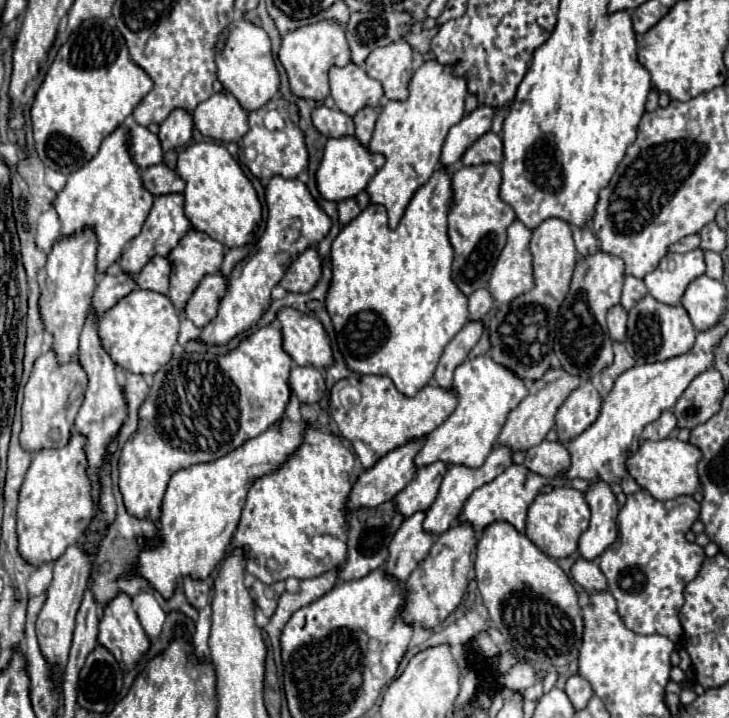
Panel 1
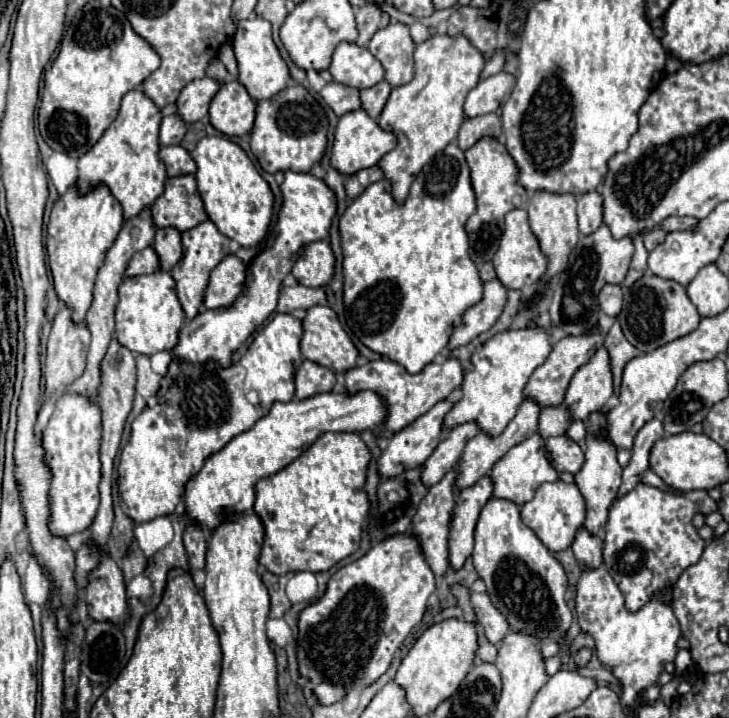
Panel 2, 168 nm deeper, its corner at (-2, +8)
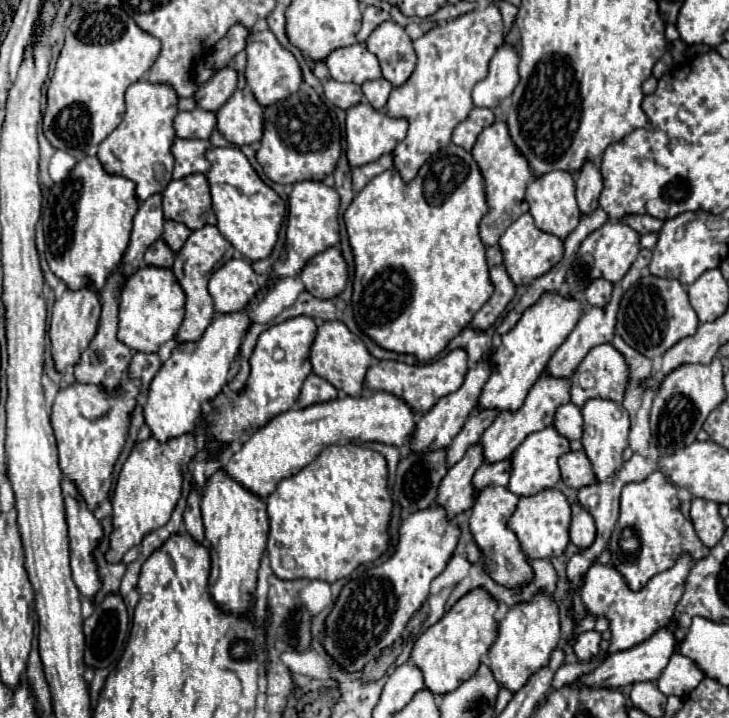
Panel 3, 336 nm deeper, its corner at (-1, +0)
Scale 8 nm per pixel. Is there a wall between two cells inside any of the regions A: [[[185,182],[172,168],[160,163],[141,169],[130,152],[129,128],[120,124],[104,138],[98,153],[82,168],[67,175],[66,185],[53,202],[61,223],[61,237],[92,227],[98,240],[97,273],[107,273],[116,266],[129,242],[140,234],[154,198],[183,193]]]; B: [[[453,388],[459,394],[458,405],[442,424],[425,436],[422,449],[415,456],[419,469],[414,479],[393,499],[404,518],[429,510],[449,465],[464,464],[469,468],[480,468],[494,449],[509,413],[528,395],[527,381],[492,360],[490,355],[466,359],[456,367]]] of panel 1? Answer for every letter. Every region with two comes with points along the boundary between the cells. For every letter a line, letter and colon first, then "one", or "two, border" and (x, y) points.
A: two, border (141, 169), (140, 174), (143, 185), (155, 196)
B: two, border (448, 465), (443, 460), (437, 459), (419, 467)

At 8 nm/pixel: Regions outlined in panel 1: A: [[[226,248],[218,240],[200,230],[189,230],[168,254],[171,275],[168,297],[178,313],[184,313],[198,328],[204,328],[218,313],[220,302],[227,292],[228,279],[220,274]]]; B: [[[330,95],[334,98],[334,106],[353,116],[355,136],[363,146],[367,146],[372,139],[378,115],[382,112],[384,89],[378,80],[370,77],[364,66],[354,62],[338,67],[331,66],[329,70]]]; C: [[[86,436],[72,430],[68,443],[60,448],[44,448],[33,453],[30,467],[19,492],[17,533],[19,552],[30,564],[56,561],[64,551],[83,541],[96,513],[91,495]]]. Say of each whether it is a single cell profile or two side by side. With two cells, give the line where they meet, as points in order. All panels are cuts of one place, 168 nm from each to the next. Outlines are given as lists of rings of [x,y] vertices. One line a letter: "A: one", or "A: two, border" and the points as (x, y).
A: two, border (219, 273), (209, 273), (199, 283), (185, 303), (183, 312)
B: two, border (381, 104), (364, 105), (353, 116)
C: one

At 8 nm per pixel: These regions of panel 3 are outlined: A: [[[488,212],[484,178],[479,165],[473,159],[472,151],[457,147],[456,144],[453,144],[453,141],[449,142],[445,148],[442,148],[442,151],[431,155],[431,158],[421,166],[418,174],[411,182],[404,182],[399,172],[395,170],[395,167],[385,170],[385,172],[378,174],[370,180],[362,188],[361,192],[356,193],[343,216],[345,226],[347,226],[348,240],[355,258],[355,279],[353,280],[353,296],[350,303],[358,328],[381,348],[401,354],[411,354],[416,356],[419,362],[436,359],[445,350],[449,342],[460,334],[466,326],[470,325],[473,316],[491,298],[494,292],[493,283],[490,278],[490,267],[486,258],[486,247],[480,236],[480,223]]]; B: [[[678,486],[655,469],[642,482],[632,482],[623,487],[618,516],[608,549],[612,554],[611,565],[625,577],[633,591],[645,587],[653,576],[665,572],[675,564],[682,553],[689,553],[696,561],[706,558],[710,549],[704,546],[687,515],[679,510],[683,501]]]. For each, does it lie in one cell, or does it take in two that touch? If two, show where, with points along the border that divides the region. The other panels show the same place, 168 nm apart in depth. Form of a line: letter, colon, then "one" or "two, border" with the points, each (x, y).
A: one
B: one

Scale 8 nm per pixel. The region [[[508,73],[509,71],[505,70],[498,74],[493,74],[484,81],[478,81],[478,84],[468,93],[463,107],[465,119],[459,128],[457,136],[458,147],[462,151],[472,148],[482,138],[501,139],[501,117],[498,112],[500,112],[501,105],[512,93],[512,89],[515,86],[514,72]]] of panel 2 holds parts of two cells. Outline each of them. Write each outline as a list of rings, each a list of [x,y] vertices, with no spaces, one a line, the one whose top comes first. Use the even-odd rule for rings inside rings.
[[[505,70],[493,74],[484,81],[478,81],[471,92],[468,93],[464,103],[464,118],[471,120],[485,114],[500,112],[501,105],[512,93],[515,86],[515,74]]]
[[[498,113],[464,119],[459,128],[457,143],[462,151],[468,150],[482,138],[501,139],[501,117]]]

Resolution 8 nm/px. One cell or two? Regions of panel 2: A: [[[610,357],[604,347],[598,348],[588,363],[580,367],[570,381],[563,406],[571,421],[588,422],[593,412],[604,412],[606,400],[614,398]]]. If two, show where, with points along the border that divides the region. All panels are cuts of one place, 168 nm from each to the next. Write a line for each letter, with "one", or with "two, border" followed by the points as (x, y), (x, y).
A: one

